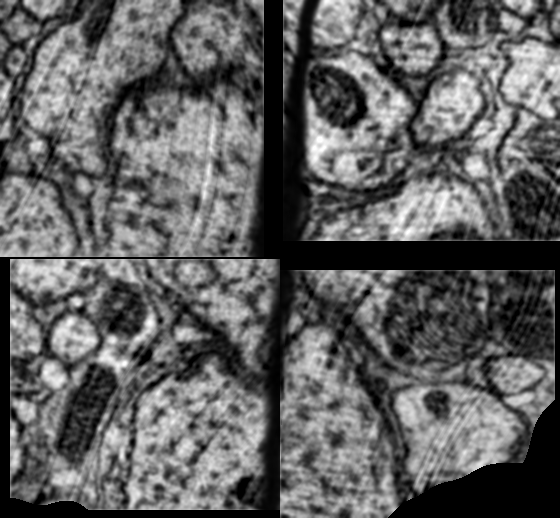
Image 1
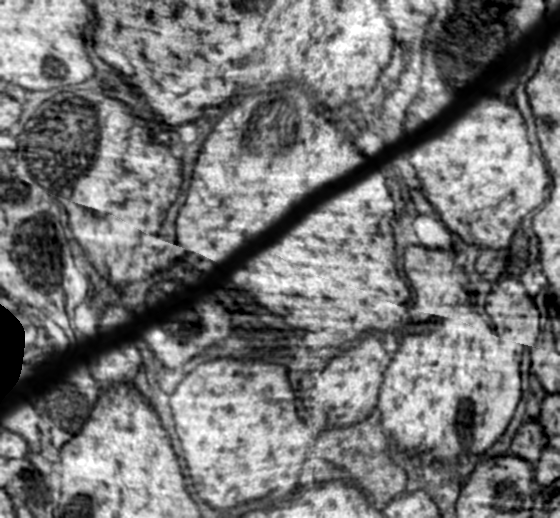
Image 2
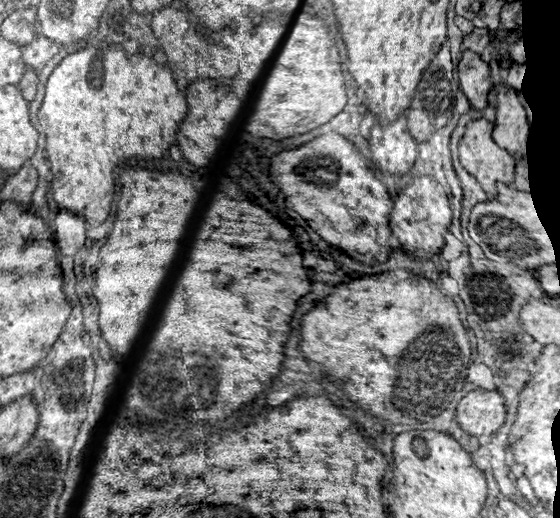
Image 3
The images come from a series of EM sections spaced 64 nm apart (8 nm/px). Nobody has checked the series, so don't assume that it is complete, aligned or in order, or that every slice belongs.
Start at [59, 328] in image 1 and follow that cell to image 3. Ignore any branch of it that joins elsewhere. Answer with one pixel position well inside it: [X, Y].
[15, 426]

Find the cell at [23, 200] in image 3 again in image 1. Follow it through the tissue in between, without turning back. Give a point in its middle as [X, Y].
[18, 163]

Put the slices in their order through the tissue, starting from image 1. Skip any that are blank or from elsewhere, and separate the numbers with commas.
1, 2, 3

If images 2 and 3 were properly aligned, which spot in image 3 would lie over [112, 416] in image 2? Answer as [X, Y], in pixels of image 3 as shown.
[401, 79]

